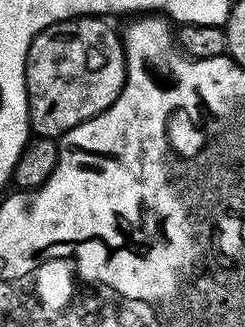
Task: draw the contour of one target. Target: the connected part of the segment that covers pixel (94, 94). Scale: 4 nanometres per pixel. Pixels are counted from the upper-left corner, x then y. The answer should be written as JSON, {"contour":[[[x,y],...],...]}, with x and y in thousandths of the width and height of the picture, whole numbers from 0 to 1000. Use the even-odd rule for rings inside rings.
{"contour":[[[298,52],[273,64],[229,70],[180,95],[163,95],[163,107],[147,107],[147,119],[131,119],[122,153],[114,156],[114,180],[106,183],[106,287],[122,318],[122,379],[151,416],[208,419],[216,425],[249,422],[253,410],[282,401],[294,388],[310,388],[327,376],[408,352],[490,291],[490,278],[514,251],[514,159],[498,150],[498,119],[486,92],[478,86],[465,92],[449,73],[445,61],[412,52]]]}

